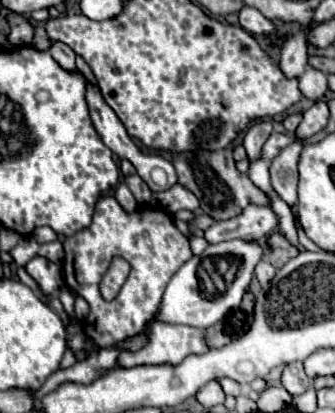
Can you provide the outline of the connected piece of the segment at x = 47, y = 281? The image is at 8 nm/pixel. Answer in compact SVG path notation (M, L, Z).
M35 255L27 265L25 265L27 273L39 283L41 295L49 295L53 291L57 291L63 285L63 271L59 265L51 263L49 259Z

